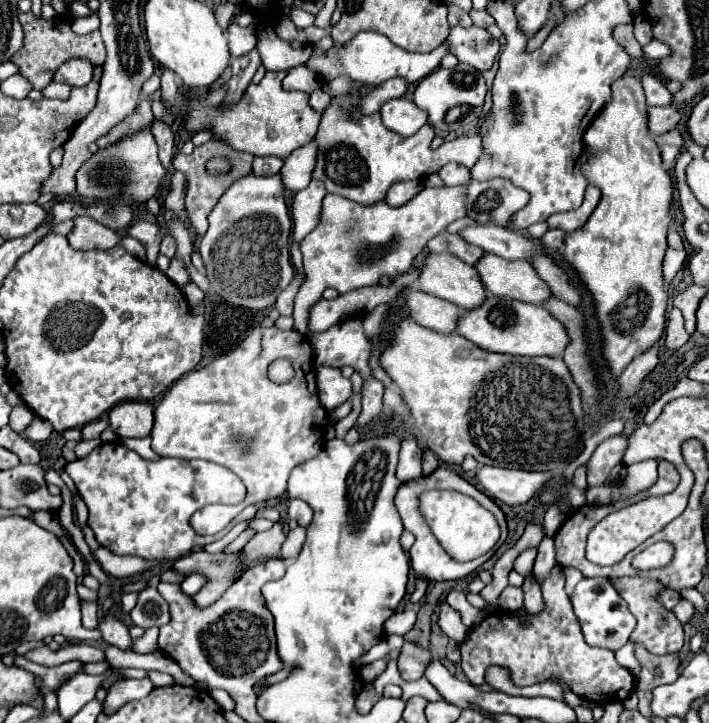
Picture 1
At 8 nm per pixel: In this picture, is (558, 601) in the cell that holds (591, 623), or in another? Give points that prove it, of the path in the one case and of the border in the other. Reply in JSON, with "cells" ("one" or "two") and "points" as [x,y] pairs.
{"cells":"two","points":[[570,597],[574,609],[574,614],[576,614],[577,619],[579,620],[585,641],[590,646],[607,648],[608,650],[614,651]]}

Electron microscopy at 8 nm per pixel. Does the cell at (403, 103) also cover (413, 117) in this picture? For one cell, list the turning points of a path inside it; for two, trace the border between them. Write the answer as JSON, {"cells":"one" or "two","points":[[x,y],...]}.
{"cells":"one","points":[[409,110]]}

